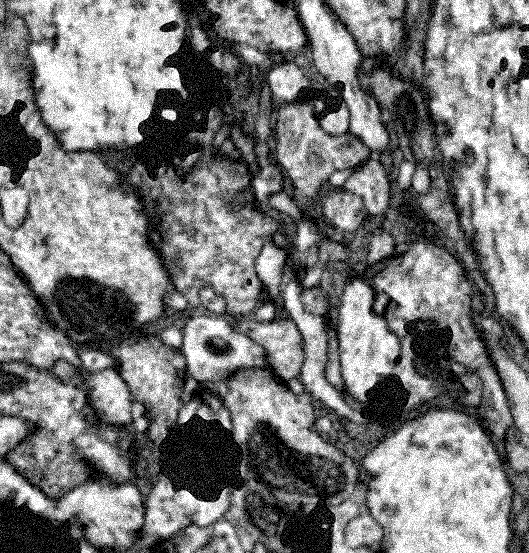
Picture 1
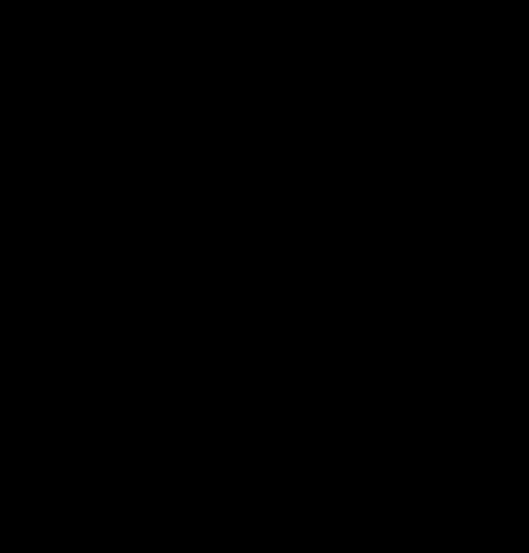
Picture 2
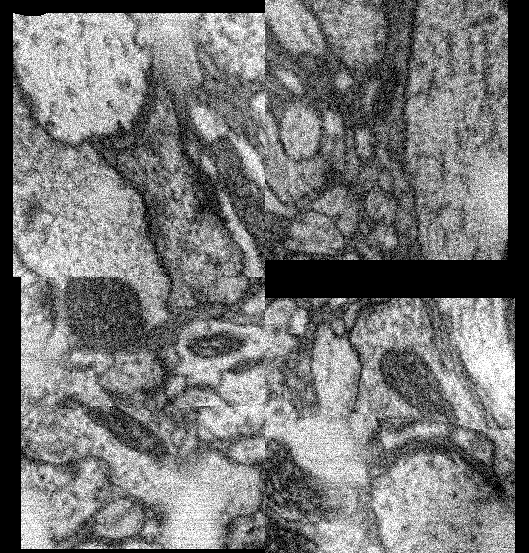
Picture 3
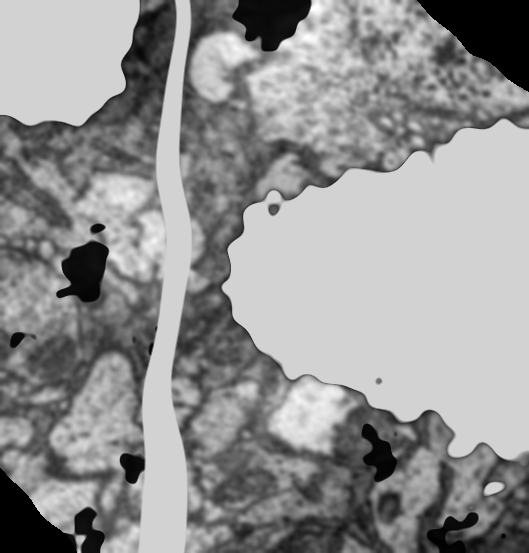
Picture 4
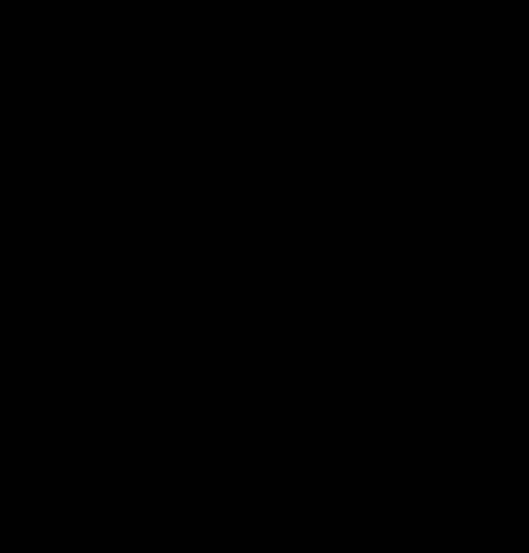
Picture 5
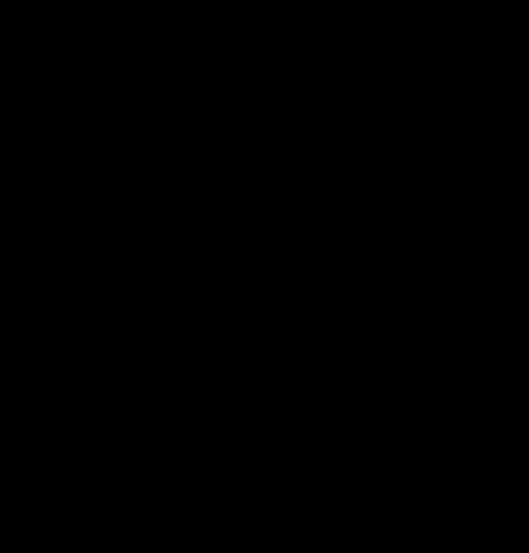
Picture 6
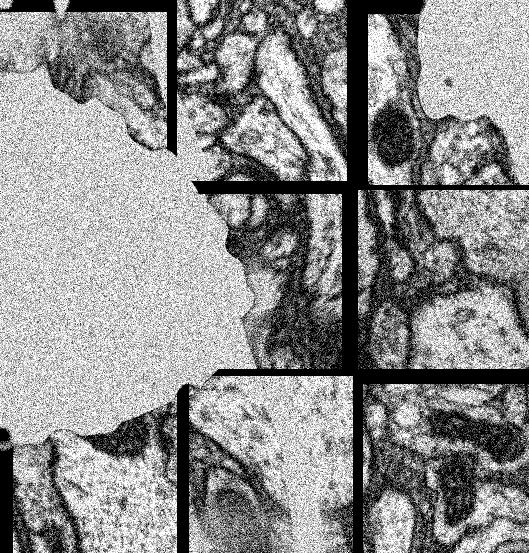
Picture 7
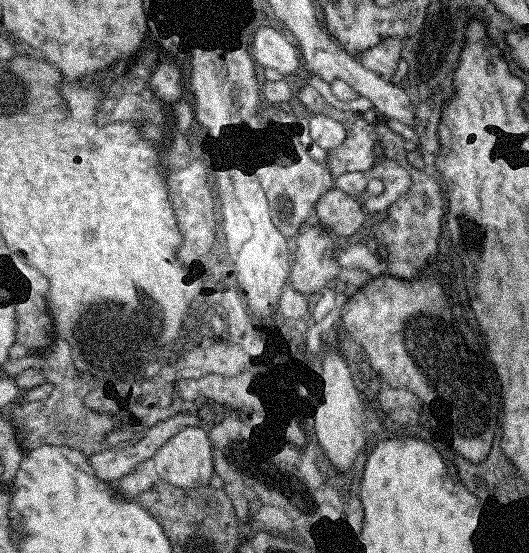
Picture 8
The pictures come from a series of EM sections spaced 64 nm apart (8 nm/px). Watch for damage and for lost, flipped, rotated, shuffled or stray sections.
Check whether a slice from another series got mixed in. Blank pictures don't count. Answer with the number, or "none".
4

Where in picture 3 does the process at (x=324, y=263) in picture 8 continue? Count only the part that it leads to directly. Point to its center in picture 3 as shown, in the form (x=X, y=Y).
(x=266, y=337)

